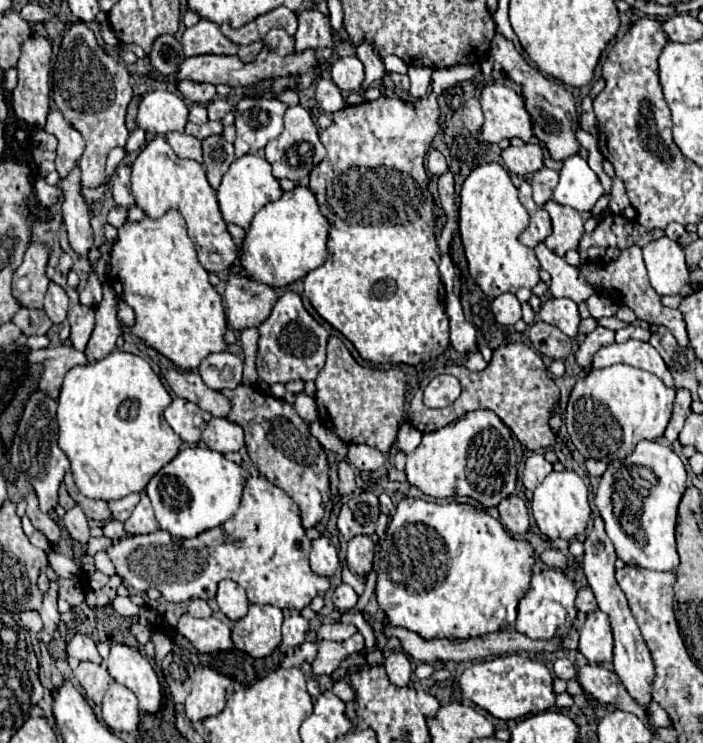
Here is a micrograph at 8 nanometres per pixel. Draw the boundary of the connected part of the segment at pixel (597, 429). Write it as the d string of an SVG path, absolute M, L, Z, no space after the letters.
M614 364L578 378L568 400L564 424L580 454L608 464L630 456L640 440L660 438L668 426L672 404L674 390L664 386L660 378L626 364Z

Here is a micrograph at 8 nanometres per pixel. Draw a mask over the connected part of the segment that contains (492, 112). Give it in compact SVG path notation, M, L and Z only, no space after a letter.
M484 86L482 90L482 136L486 142L500 142L504 138L532 138L532 120L524 106L524 98L508 86Z

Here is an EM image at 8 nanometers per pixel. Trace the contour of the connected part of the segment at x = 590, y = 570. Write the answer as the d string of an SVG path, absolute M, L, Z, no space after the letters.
M594 518L594 528L592 532L586 536L586 542L584 542L586 550L584 550L584 562L582 562L582 568L584 568L584 574L588 578L588 584L596 596L596 602L598 602L598 608L608 614L610 618L610 626L612 626L612 632L614 632L614 672L618 674L618 678L622 680L622 684L626 686L626 690L630 692L630 696L642 704L642 706L648 706L650 700L652 700L652 682L654 682L654 664L652 664L652 658L650 658L650 650L648 646L644 644L642 640L642 634L638 630L638 624L628 608L628 602L626 602L626 596L624 592L620 590L616 578L614 578L614 562L616 562L616 552L614 552L614 544L610 542L610 538L606 536L604 532L604 522L602 518Z

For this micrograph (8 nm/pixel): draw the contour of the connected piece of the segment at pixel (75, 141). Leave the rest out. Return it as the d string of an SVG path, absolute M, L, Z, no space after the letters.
M56 108L48 114L44 130L58 138L58 150L56 150L54 164L56 164L56 172L62 180L70 174L72 168L78 166L80 156L84 152L84 138L70 124L66 124L66 120L62 118L62 114L58 114Z

